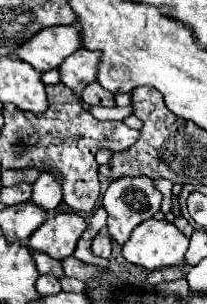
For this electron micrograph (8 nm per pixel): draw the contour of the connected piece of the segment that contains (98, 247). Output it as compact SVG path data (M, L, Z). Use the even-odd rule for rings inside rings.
M95 235L93 243L91 243L91 253L107 259L111 255L111 239L107 235Z

